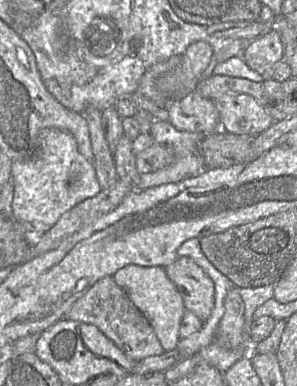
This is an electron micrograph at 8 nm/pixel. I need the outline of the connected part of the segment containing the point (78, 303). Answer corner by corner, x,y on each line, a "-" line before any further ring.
105,276
96,281
82,297
74,302
63,319
95,325
135,362
165,352
146,317
133,304
127,293
115,283
113,276

